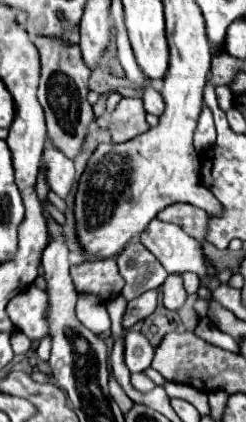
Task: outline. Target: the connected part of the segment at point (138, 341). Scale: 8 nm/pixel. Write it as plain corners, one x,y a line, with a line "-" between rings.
128,329
124,343
126,343
124,359
132,373
140,373
146,367
150,367
152,357
154,357
154,347
150,345
150,341
146,339
146,335
142,331

